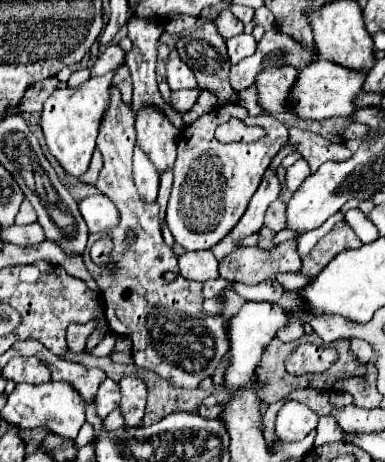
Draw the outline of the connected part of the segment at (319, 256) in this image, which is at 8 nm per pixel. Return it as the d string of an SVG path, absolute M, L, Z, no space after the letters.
M337 222L331 232L327 232L319 242L313 246L313 250L302 260L303 274L317 276L339 252L359 248L361 240L355 236L353 228L347 222Z

